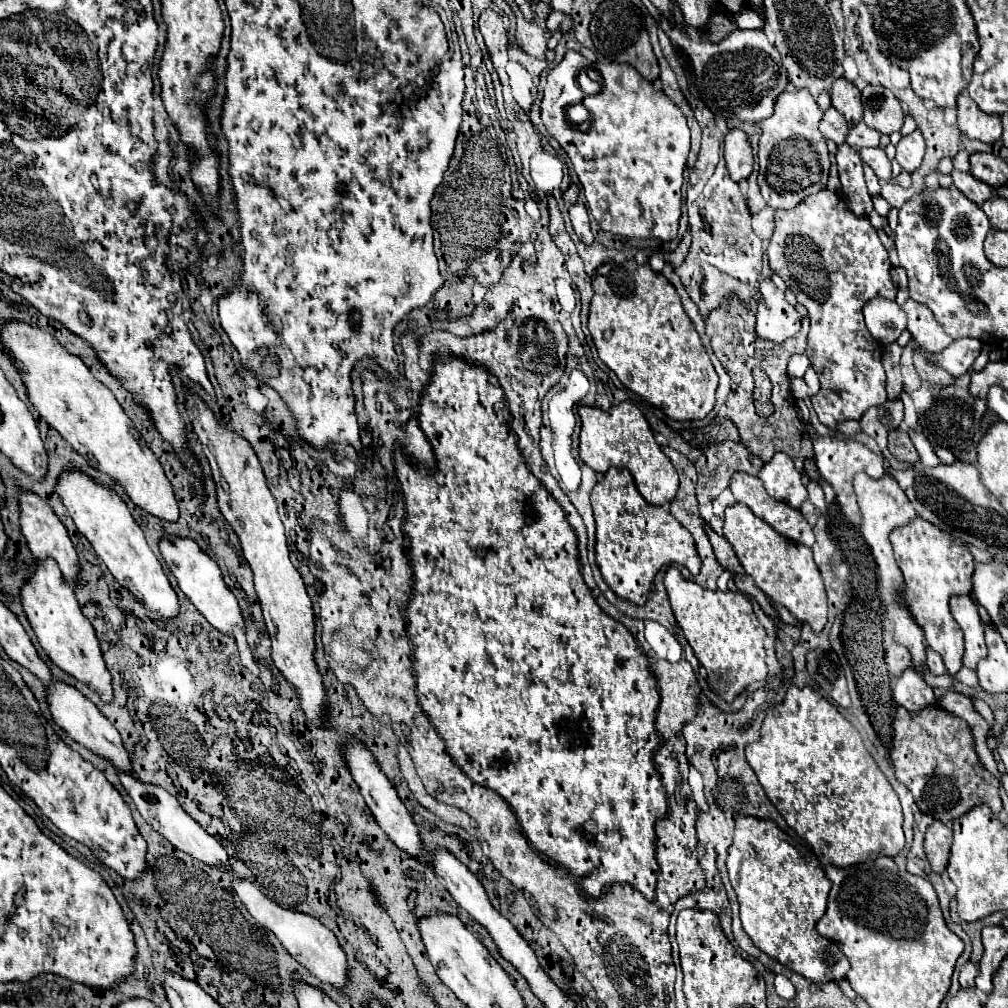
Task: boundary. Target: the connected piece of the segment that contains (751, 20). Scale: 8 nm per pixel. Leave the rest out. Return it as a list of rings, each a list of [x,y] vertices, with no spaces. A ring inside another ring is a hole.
[[[743,8],[741,12],[734,15],[735,22],[740,29],[763,29],[765,21],[750,8]]]

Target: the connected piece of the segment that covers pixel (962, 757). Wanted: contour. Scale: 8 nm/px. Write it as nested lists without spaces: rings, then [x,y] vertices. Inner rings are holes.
[[[931,704],[921,712],[909,712],[903,706],[895,714],[895,736],[889,752],[895,776],[903,782],[915,796],[919,810],[943,824],[949,824],[969,812],[973,806],[987,804],[993,814],[999,814],[999,782],[991,772],[983,768],[977,758],[971,730],[965,720],[953,716],[951,712]]]

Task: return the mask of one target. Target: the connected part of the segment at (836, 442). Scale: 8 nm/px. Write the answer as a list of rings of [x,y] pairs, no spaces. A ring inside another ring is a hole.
[[[821,436],[817,438],[815,442],[815,462],[817,462],[817,468],[821,472],[821,476],[833,486],[835,494],[837,494],[837,502],[841,506],[841,510],[845,512],[845,516],[853,522],[853,524],[859,524],[859,506],[855,502],[855,492],[853,492],[853,476],[857,474],[857,468],[861,468],[863,472],[867,472],[871,478],[881,478],[885,468],[883,468],[883,458],[873,454],[865,444],[861,442],[845,442],[841,438],[835,438],[835,436]]]

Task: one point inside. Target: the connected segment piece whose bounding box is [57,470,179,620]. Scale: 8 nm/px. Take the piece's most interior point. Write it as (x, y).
(100, 515)

